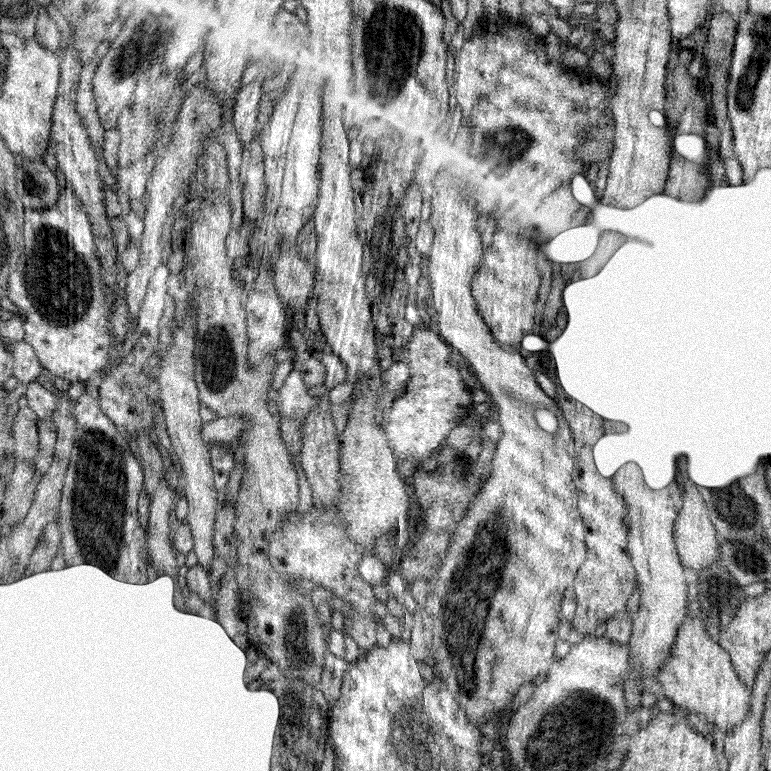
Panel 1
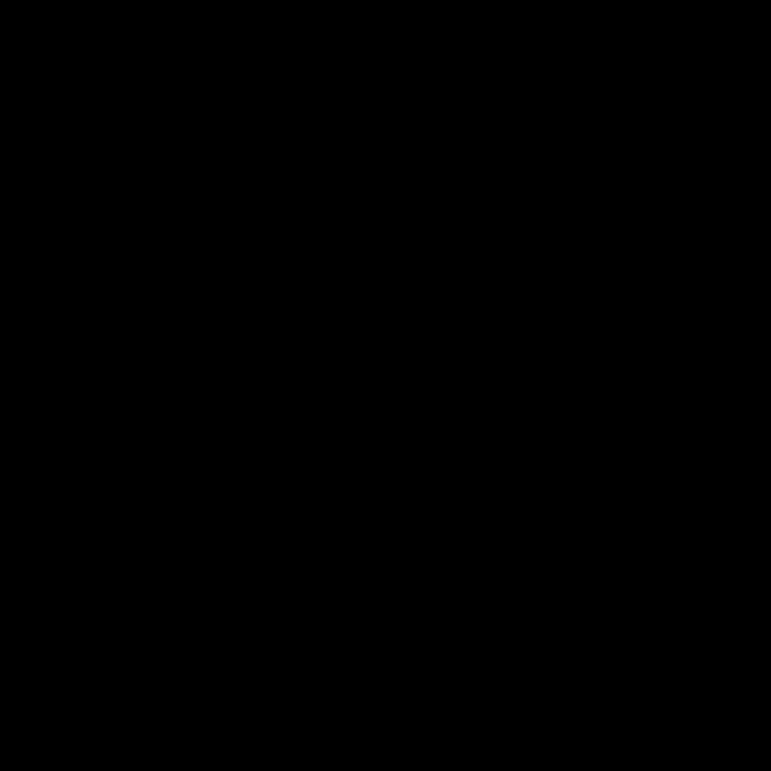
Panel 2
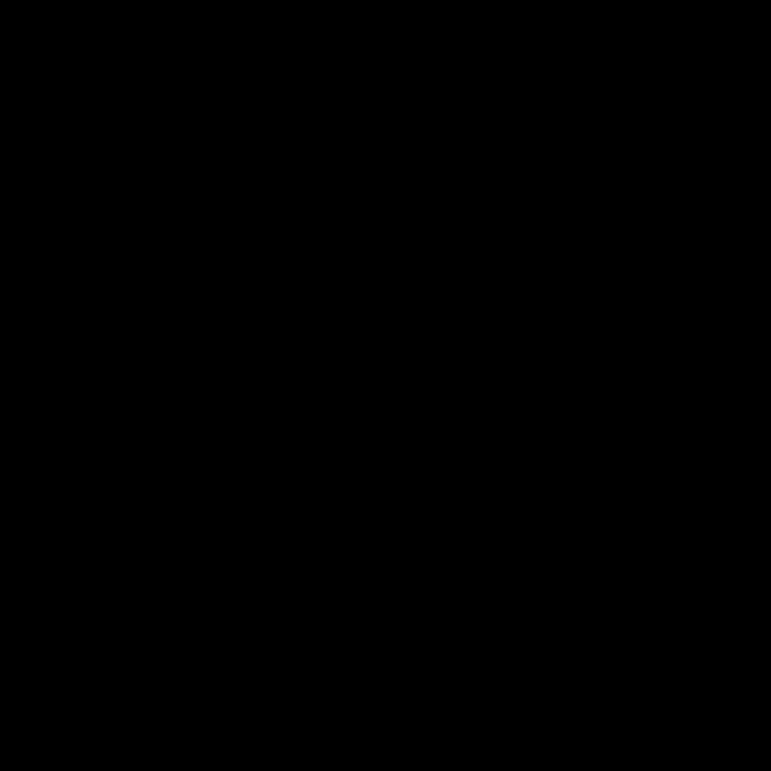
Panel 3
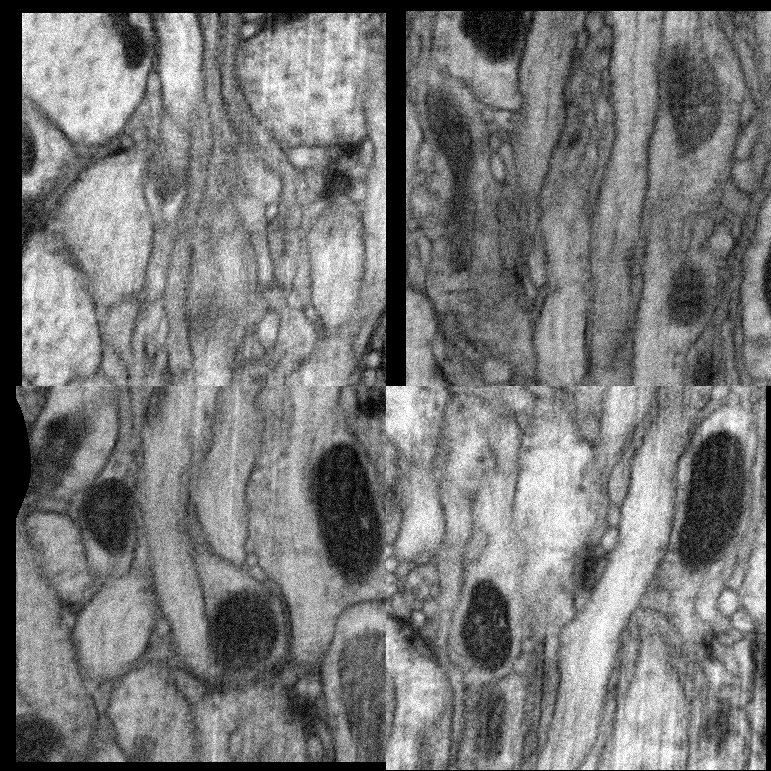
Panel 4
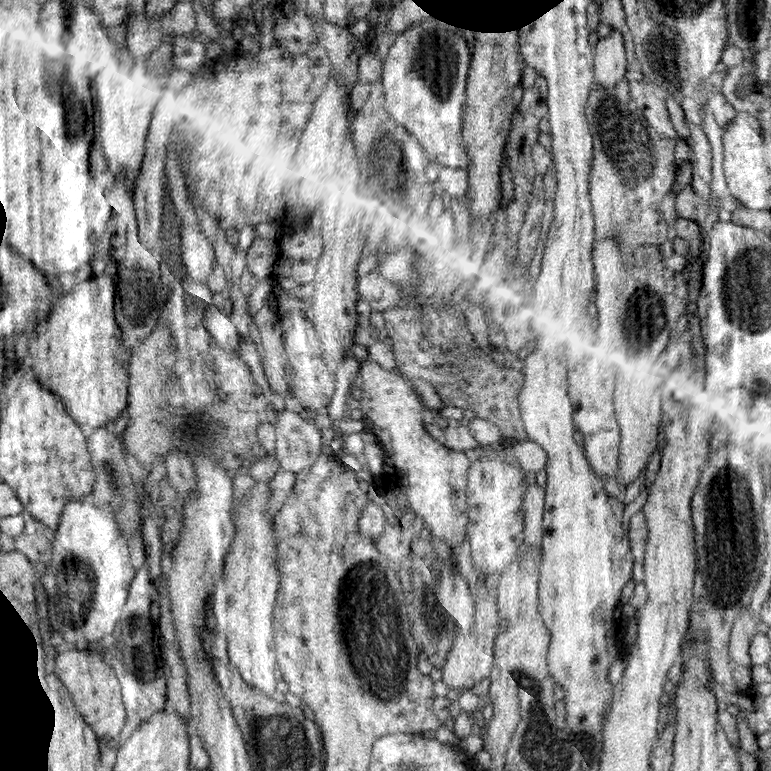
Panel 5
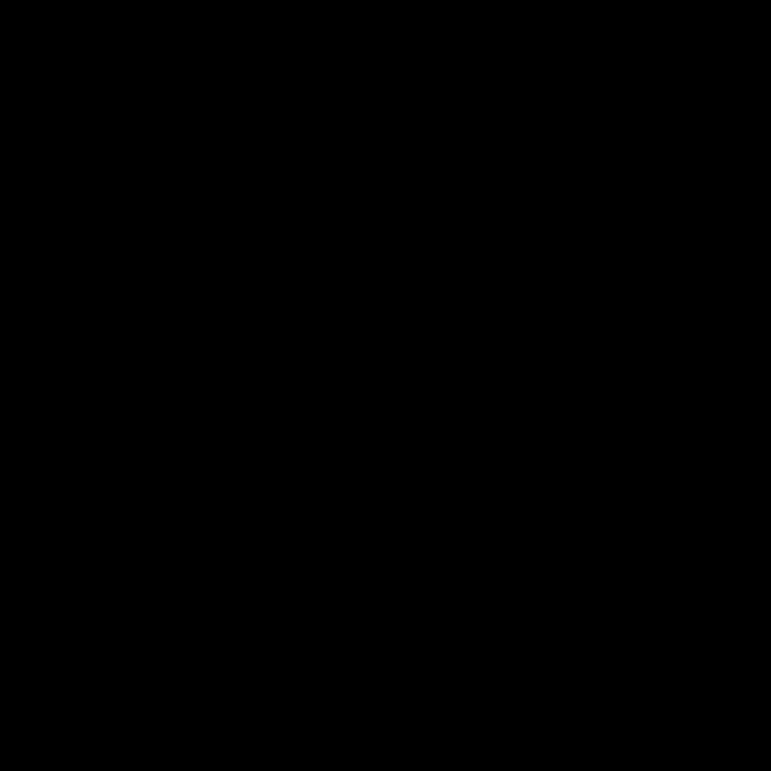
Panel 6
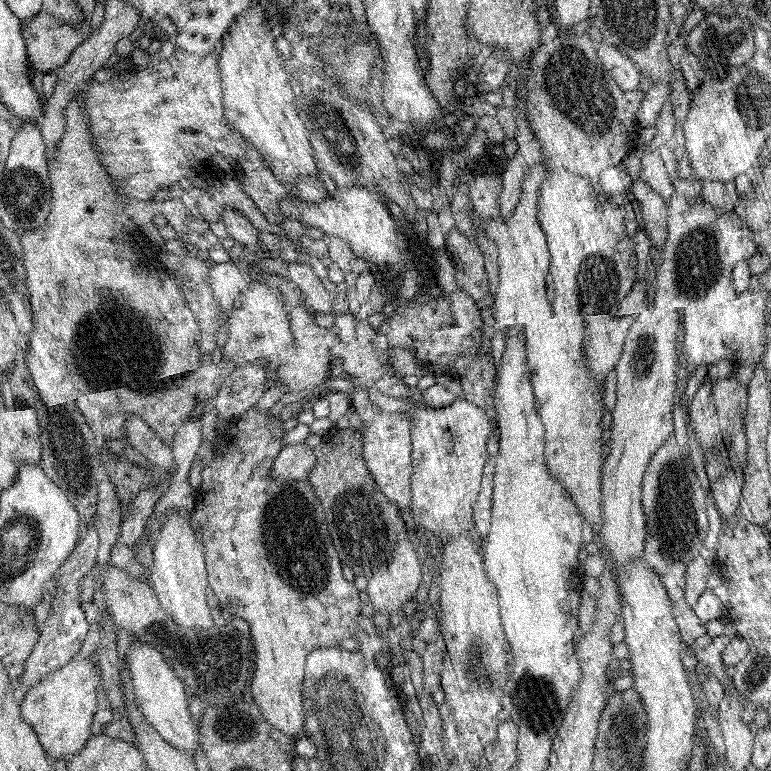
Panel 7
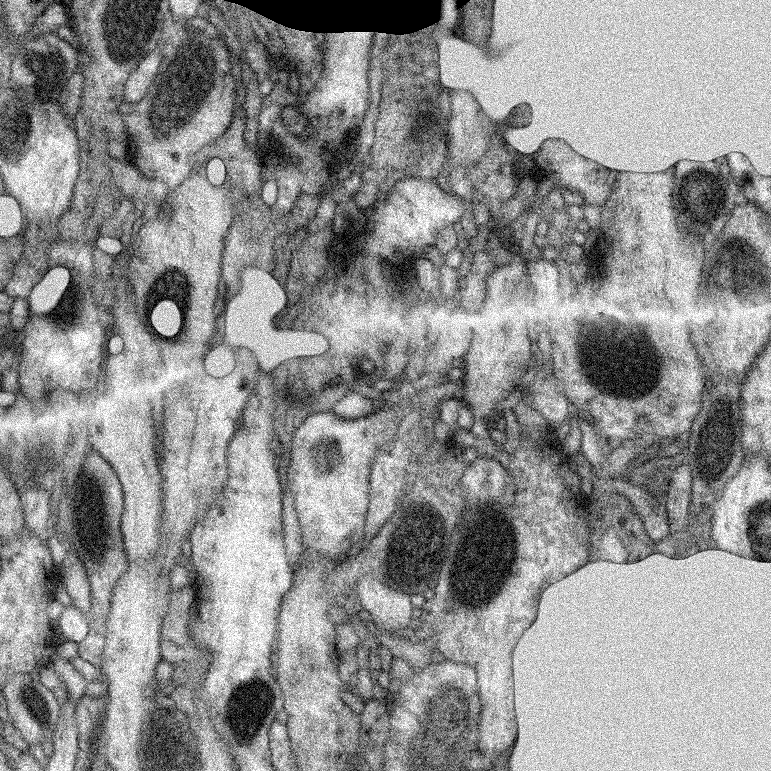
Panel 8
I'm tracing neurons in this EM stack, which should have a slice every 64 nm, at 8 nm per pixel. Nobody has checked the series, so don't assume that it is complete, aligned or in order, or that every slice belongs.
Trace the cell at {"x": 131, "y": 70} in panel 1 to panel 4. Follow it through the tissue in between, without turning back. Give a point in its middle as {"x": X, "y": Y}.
{"x": 724, "y": 62}

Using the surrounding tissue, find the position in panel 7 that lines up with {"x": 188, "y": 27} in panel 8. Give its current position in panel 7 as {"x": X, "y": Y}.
{"x": 569, "y": 28}

